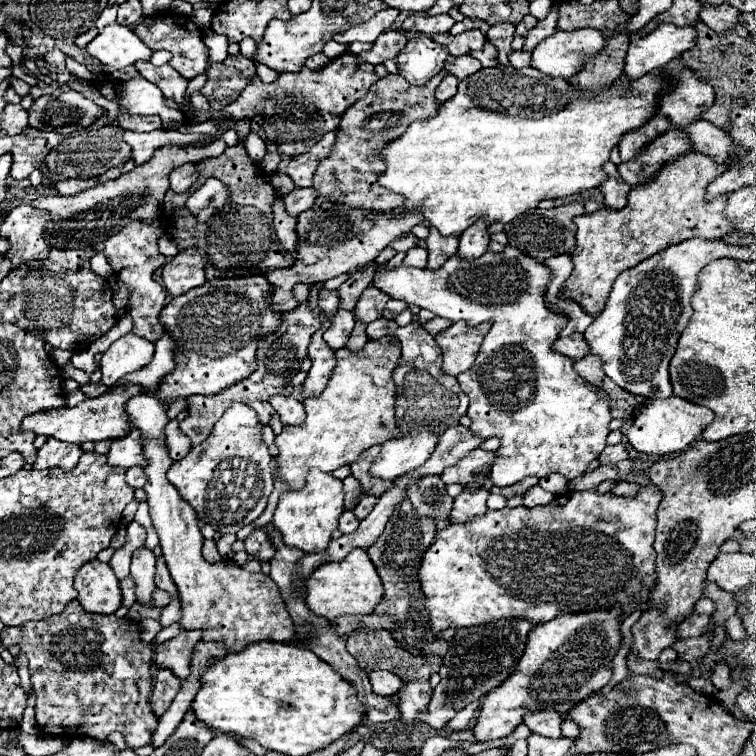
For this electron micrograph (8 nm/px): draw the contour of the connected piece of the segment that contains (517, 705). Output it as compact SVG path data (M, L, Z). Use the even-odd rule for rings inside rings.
M620 606L594 612L568 612L548 624L536 624L528 634L524 654L508 680L488 692L474 724L478 742L490 742L512 734L526 712L556 710L568 714L576 704L600 692L612 678L612 658L622 646Z

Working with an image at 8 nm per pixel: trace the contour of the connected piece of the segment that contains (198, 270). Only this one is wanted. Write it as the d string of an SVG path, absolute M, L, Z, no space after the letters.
M188 248L178 252L170 262L164 264L162 280L170 296L186 294L190 288L196 288L206 282L204 266L208 258L198 248Z

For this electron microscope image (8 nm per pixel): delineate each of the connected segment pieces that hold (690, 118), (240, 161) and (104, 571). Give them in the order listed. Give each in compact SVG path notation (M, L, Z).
M680 58L672 60L668 66L666 66L666 74L670 74L672 78L676 78L676 84L660 98L660 112L678 128L686 128L688 124L692 124L694 120L700 120L704 110L708 110L712 106L712 100L714 100L714 92L710 88L710 84L704 84L692 70L684 68L680 64Z
M242 142L228 148L216 160L204 160L204 168L210 168L210 178L228 182L228 190L234 196L234 204L242 208L260 208L260 212L272 212L272 200L276 196L266 174L248 158Z
M100 560L86 562L74 578L78 602L92 614L114 614L122 606L120 582L112 568Z

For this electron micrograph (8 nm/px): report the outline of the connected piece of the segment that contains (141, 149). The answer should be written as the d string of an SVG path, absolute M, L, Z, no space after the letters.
M164 128L148 132L148 134L138 134L138 132L126 130L124 132L124 140L132 146L132 150L134 150L132 152L134 162L140 166L140 164L144 164L154 154L154 150L158 150L160 146L172 144L172 140L176 140L176 144L202 144L202 142L217 139L218 136L227 130L219 129L213 136L206 134L186 134L186 132L180 132L180 130L164 130Z

